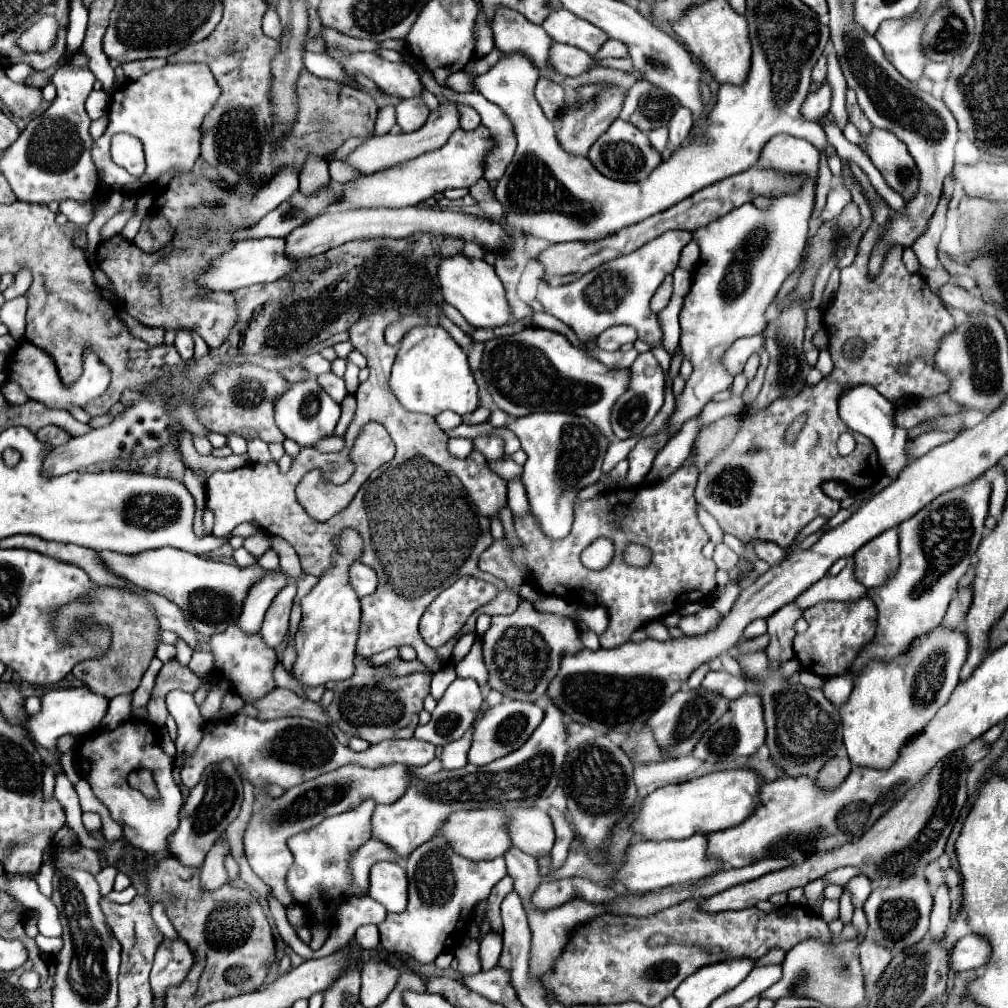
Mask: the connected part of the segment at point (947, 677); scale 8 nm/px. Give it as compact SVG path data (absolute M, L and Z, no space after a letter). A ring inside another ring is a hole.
M936 627L926 639L916 639L912 647L894 659L892 663L870 663L858 677L852 689L852 695L846 705L840 707L842 723L844 723L844 745L848 749L848 757L856 767L870 769L888 769L900 755L900 749L914 737L924 731L928 721L936 715L936 711L948 701L950 693L958 685L958 673L968 655L968 641L960 629L948 631L944 627Z

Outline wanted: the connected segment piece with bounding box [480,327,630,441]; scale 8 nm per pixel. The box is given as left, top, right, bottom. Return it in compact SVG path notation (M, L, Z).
M526 327L520 333L486 341L480 371L484 389L504 413L522 417L536 411L572 411L588 417L610 441L614 441L610 415L616 399L630 387L630 369L606 367L556 331Z

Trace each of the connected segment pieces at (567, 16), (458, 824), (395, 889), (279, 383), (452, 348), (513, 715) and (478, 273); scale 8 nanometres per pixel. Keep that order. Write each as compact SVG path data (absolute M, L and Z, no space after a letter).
M566 9L554 11L542 25L546 33L556 41L556 43L568 43L576 41L572 47L578 47L590 55L598 53L598 49L608 41L608 35L600 31L598 27L590 25L588 21L582 21L580 17L572 15Z
M472 809L472 811L454 811L440 827L436 837L444 837L454 853L464 855L470 861L496 859L512 847L506 831L506 813L496 809Z
M378 861L370 869L368 897L378 901L390 913L404 911L408 903L408 881L402 865Z
M226 365L214 377L214 381L200 393L202 397L200 397L200 401L194 403L194 409L198 413L198 419L202 421L202 425L208 431L214 431L214 433L220 433L220 435L240 435L244 439L260 437L266 443L282 443L284 435L276 427L276 421L274 421L274 403L288 389L290 389L290 383L280 373L276 373L276 371L266 371L266 369L256 367L256 365Z
M440 325L412 327L400 341L400 349L392 367L390 389L408 411L436 417L450 409L468 415L478 407L478 385L468 367L466 353Z
M504 699L500 705L490 707L482 715L482 719L476 723L472 747L468 751L468 763L472 763L472 765L492 763L498 757L516 751L518 747L522 747L528 741L528 737L540 725L542 719L544 719L544 709L540 709L540 707L536 707L534 703L528 703L528 701Z
M466 255L440 257L438 263L438 281L442 289L442 297L448 305L456 307L464 319L474 327L498 327L510 323L510 307L504 297L504 287L494 267L484 259L472 259Z

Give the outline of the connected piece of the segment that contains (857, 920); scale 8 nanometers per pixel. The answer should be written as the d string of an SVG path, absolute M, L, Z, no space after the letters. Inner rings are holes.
M856 907L856 909L854 909L852 923L854 923L854 927L858 927L858 931L860 931L858 939L862 939L862 937L864 937L864 931L868 929L868 923L866 923L866 913L862 911L862 907Z

